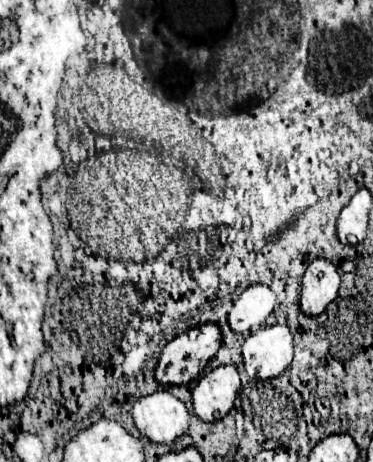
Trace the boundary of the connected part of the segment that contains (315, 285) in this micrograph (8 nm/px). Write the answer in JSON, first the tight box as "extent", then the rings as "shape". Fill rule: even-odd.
{"extent":[300,259,340,317],"shape":[[[316,259],[308,265],[302,279],[300,307],[308,317],[324,313],[326,305],[336,299],[340,287],[340,275],[336,267],[326,259]]]}

